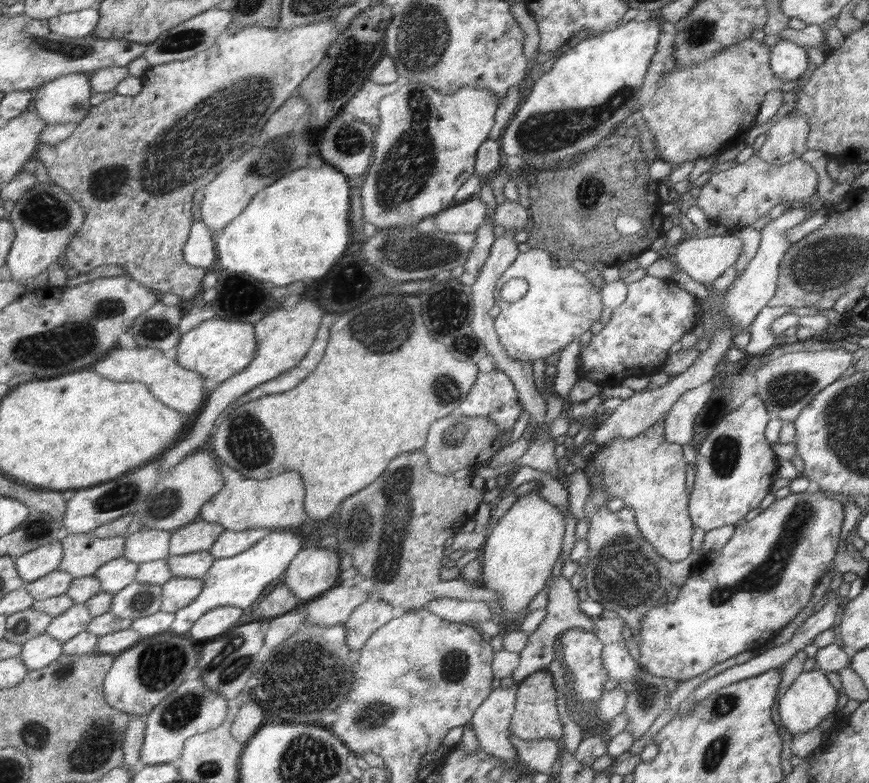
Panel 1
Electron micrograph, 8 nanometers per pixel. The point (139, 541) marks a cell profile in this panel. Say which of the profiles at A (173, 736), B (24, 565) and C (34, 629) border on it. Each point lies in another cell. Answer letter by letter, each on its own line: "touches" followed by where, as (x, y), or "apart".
A: apart
B: apart
C: apart

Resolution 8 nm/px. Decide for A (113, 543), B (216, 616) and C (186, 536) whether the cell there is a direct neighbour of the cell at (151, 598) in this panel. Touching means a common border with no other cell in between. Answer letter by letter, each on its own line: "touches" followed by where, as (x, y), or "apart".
A: apart
B: apart
C: apart

